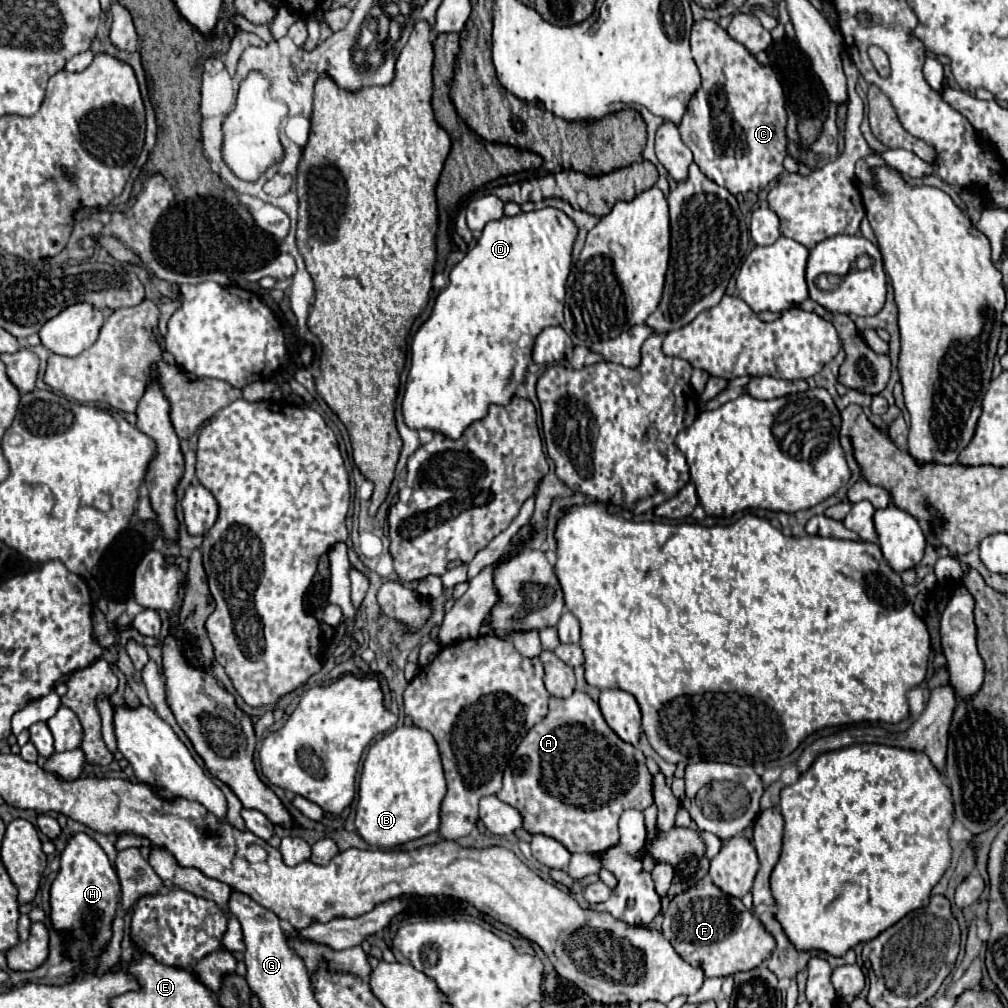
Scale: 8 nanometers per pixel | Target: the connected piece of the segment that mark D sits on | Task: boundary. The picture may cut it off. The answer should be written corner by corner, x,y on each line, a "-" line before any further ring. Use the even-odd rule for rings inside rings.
545,207
539,211
529,211
529,213
519,213
513,217
501,217
495,221
489,221
477,241
477,245
463,257
463,261
459,261
449,275
449,285
439,293
439,297
435,299
433,305
433,313
431,317
421,325
421,329
415,333
413,343
411,343
411,371
407,377
407,385
405,385
405,397
403,397
403,417
405,423
411,425
411,429
421,429
421,427
429,427
433,431
443,433
445,437
461,437
463,429
467,429
473,421
483,419
487,415
487,409
491,403
497,405
507,405
511,401
511,397
517,391
517,385
523,381
527,365
531,363
531,345
535,343
535,337
551,325
561,325
563,323
563,305
565,305
565,283
567,283
567,275
571,271
571,249
573,243
577,239
577,225
575,221
561,209
557,207

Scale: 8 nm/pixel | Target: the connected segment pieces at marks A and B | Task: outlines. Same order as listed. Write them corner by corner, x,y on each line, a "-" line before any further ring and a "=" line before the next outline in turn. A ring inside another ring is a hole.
575,689
567,699
549,699
549,715
537,723
515,749
503,773
503,789
497,797
519,809
523,827
529,833
555,837
571,853
601,855
619,841
619,815
625,809
643,811
653,803
651,779
645,755
633,745
623,745
623,741
603,725
599,705
587,693
=
403,725
371,745
363,763
359,803
355,815
357,833
373,847
389,849
419,839
439,829
441,801
447,793
439,747
427,729

